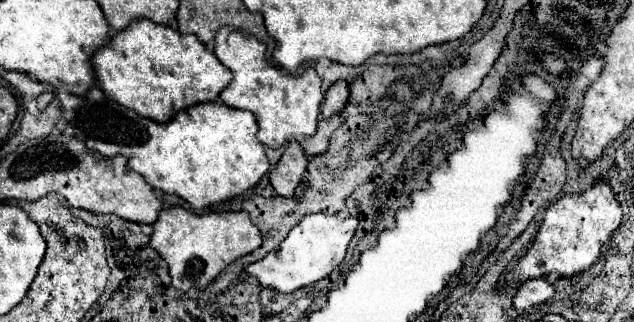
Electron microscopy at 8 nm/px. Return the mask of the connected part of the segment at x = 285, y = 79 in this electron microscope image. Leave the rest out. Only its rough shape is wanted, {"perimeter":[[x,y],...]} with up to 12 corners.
{"perimeter":[[222,26],[214,54],[232,72],[226,106],[282,148],[314,136],[322,80],[282,74],[254,36]]}

